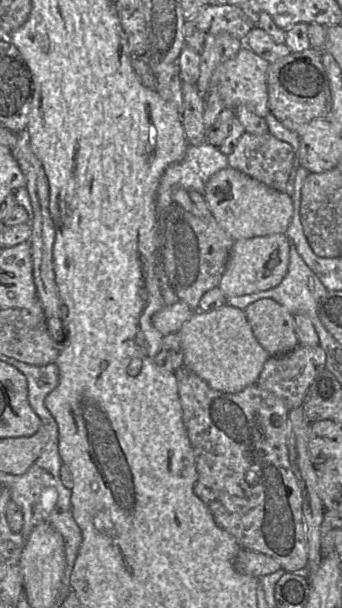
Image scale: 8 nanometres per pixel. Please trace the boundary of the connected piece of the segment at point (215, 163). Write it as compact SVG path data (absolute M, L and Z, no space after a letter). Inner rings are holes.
M208 142L197 146L188 145L183 159L169 165L160 179L158 194L161 207L166 212L177 189L197 191L203 195L207 181L226 167L227 155L219 148Z

